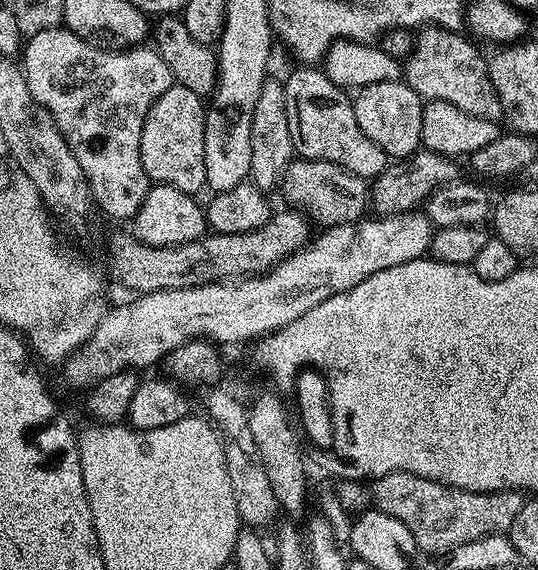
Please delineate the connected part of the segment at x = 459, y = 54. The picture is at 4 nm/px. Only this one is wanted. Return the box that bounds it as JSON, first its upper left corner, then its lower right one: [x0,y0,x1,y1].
[403,25,503,122]

